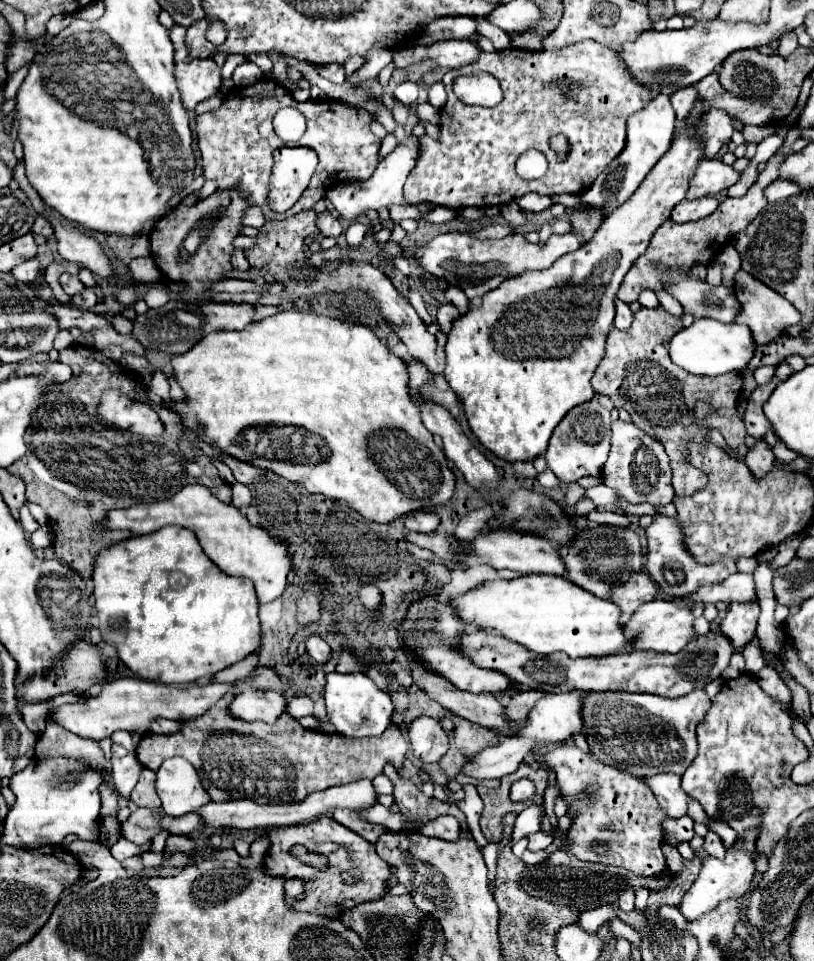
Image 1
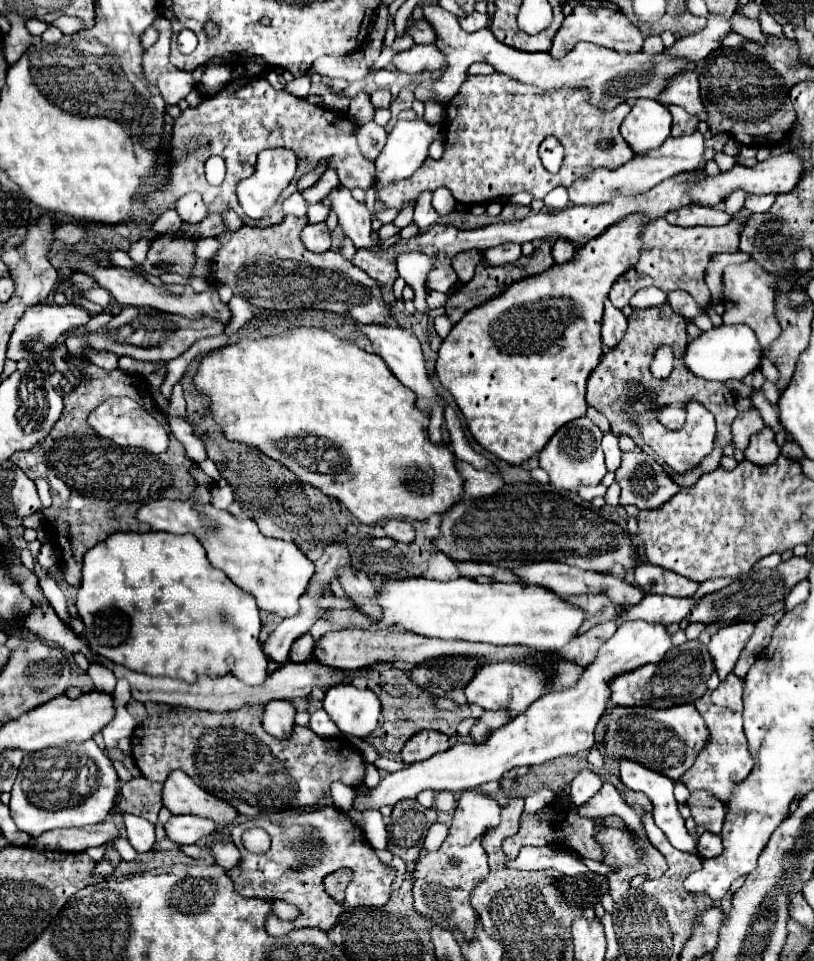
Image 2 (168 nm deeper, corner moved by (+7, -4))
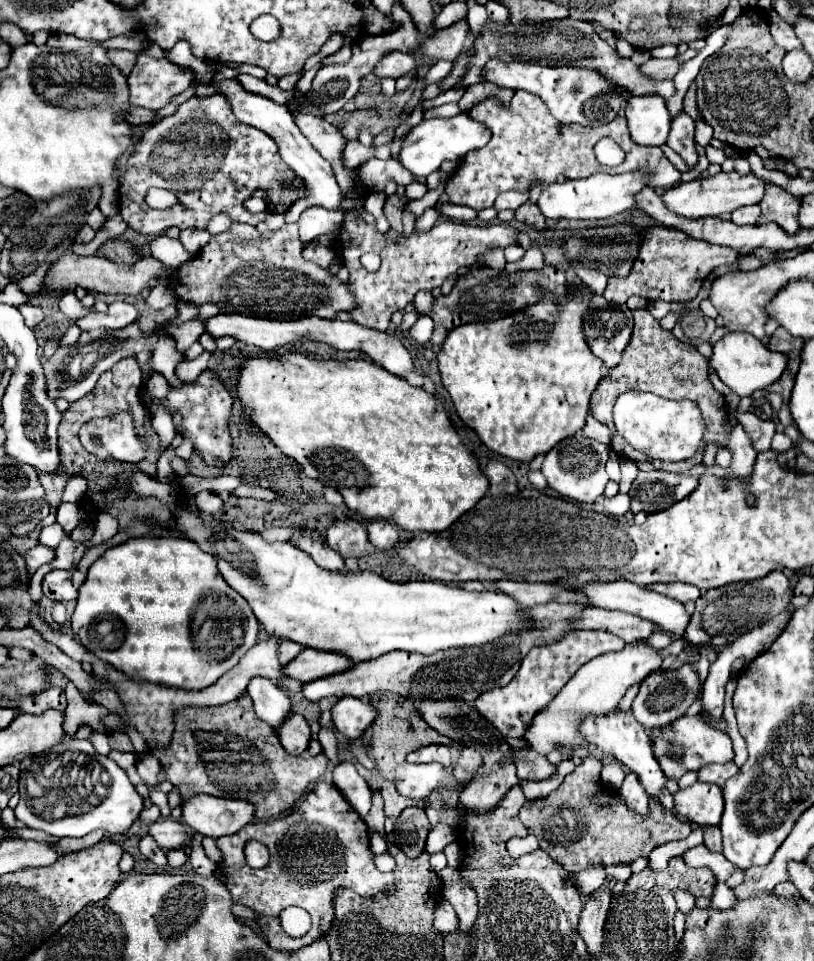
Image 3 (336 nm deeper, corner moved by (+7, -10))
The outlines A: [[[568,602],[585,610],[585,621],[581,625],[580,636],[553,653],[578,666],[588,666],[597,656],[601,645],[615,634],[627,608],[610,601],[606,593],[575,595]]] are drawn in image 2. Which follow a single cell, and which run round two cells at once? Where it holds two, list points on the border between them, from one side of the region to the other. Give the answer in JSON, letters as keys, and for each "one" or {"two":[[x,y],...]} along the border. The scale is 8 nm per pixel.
{"A":{"two":[[617,622],[615,620],[602,621],[580,633]]}}

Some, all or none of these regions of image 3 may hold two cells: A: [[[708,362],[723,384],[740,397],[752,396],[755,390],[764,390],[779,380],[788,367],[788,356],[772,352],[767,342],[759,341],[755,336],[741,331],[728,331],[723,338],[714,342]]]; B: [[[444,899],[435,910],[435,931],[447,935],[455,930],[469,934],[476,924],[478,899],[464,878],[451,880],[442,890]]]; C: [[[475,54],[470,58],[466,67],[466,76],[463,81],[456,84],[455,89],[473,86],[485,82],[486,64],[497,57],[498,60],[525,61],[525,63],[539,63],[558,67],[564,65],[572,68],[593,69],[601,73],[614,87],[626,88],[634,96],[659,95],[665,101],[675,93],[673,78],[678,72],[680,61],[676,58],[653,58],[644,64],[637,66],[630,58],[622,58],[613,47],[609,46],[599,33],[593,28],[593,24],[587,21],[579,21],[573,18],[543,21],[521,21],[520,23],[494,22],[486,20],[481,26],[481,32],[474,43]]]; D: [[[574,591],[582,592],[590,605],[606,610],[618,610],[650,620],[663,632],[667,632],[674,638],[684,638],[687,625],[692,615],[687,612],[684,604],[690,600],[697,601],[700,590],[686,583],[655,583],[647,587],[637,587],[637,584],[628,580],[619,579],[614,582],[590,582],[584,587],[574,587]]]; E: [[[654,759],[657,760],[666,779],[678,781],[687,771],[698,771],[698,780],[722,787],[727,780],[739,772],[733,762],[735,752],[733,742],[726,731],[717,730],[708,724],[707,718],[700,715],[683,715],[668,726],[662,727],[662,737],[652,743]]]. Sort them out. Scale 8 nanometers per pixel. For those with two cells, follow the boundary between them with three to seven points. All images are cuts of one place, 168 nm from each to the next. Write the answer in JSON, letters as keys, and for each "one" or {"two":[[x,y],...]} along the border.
{"A":"one","B":{"two":[[444,899],[449,902],[456,914],[458,929]]},"C":{"two":[[638,66],[645,75],[657,80],[671,79]]},"D":{"two":[[646,588],[668,595],[683,604]]},"E":{"two":[[732,761],[706,763],[697,770]]}}

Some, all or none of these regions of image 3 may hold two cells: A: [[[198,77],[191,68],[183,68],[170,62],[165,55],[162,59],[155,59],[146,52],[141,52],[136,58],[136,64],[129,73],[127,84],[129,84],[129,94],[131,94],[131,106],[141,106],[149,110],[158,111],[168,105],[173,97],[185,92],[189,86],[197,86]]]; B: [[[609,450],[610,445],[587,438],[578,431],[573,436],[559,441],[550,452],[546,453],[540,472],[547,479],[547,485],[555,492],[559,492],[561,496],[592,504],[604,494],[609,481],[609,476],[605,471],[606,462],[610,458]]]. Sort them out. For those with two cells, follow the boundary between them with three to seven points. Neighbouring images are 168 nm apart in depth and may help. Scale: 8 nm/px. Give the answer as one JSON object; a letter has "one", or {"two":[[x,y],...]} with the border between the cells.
{"A":"one","B":"one"}

